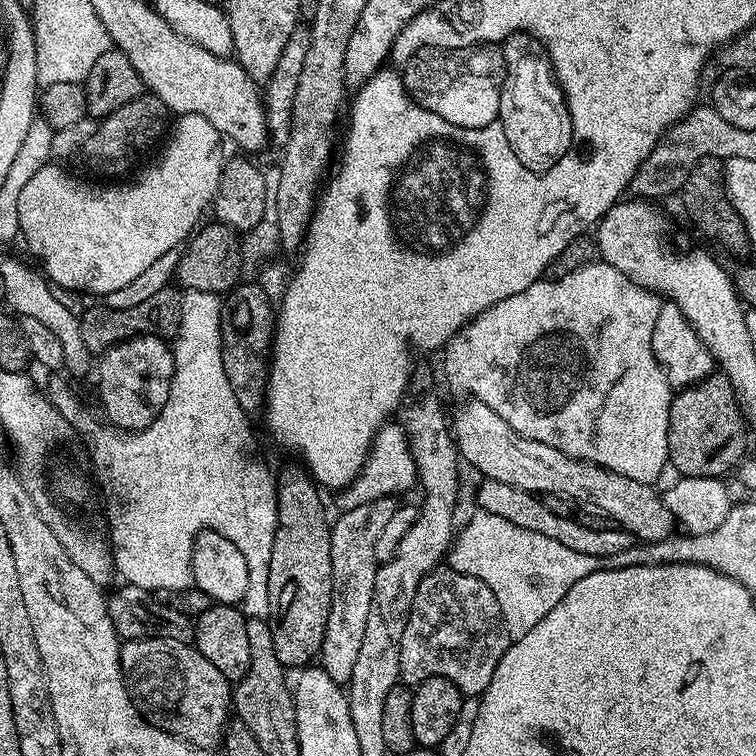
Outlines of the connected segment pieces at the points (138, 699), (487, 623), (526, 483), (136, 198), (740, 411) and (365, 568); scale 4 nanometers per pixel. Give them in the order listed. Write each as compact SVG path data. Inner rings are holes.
M147 636L141 640L125 640L120 646L120 669L124 675L124 685L128 687L130 698L141 716L164 732L171 732L188 744L199 748L221 747L224 730L228 727L230 713L234 708L233 685L191 643L183 644L170 638Z
M441 566L419 583L399 650L400 680L415 688L432 677L446 677L470 698L478 698L511 644L501 607L490 586L450 566Z
M475 398L467 401L454 416L454 439L459 459L465 465L477 468L481 477L497 480L510 486L518 486L527 492L548 496L565 496L580 504L589 504L609 516L637 541L658 543L671 537L674 518L664 504L663 495L651 484L642 480L614 474L609 468L591 464L588 460L576 460L562 454L546 442L526 438L510 422L506 422L486 402ZM545 492L545 493L544 493ZM548 495L548 496L547 496Z
M202 114L177 115L167 133L160 161L150 165L137 180L108 182L105 188L71 176L64 166L52 162L45 164L34 178L30 178L30 182L26 182L22 195L18 197L20 236L40 259L43 275L57 289L93 292L96 298L102 298L107 292L118 290L126 286L126 282L138 278L138 274L143 274L157 258L162 258L166 250L180 248L193 235L194 229L201 223L200 215L209 211L220 188L226 167L220 140L221 132L210 126Z
M713 374L698 384L684 386L673 395L668 419L668 459L671 467L680 471L681 477L698 478L727 477L727 472L737 467L745 459L748 448L748 428L744 425L746 413L736 398L732 383L723 374Z
M385 498L375 500L362 506L344 508L341 516L331 521L332 537L330 538L330 562L332 563L332 605L326 622L326 634L320 647L318 657L319 667L326 670L326 674L338 685L347 685L354 674L354 665L358 663L358 650L362 650L362 637L366 634L366 618L370 618L370 602L374 602L374 578L378 561L376 559L376 547L378 546L378 534L382 534L382 526L390 522L390 518L396 513L398 504L395 499Z

